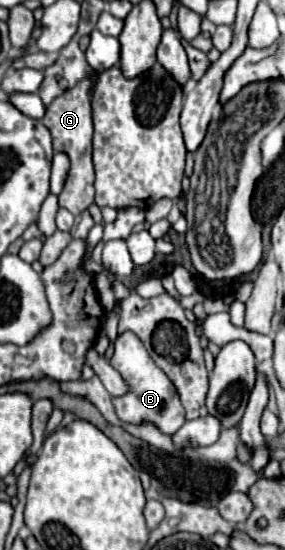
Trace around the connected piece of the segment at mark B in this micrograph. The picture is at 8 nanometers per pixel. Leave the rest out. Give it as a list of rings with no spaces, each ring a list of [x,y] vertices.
[[[129,330],[119,334],[115,340],[115,354],[109,362],[129,386],[127,394],[113,398],[113,406],[123,424],[147,422],[147,424],[155,424],[163,434],[175,434],[183,426],[185,410],[179,400],[177,388],[167,378],[167,374],[153,362],[153,358],[145,350],[143,342],[137,338],[137,334],[133,334]]]

